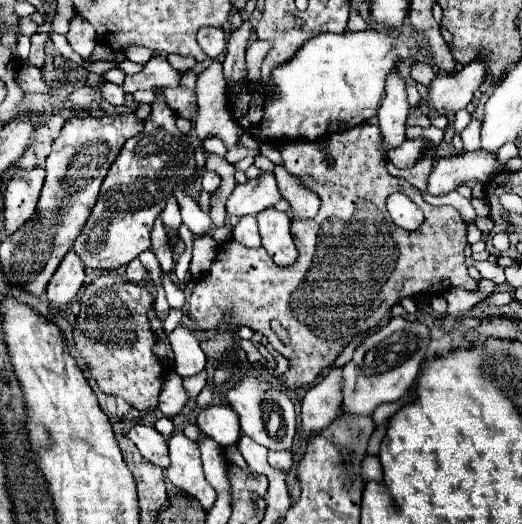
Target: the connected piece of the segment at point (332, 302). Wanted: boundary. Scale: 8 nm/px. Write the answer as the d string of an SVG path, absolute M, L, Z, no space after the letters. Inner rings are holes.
M377 124L355 126L355 128L351 128L351 130L343 130L343 132L339 132L339 134L331 134L331 138L325 138L323 142L291 142L291 144L285 144L285 146L281 148L283 168L285 168L289 174L293 174L307 190L311 190L313 194L317 194L319 200L321 200L321 208L319 208L319 212L317 212L315 218L311 218L311 220L297 220L297 250L299 250L299 258L297 258L295 264L291 264L291 266L275 266L275 262L271 260L271 256L269 256L261 246L259 246L259 248L245 248L243 244L237 244L237 242L233 242L233 240L231 240L231 242L223 242L223 244L219 244L219 248L217 248L217 256L215 256L215 262L213 262L209 274L203 276L201 280L197 280L197 284L195 284L195 288L193 288L193 294L191 294L191 298L189 298L189 316L195 320L195 326L197 326L197 328L217 328L217 326L225 324L225 326L231 326L231 328L235 328L235 326L249 326L249 328L253 328L253 330L263 330L263 334L265 334L267 340L273 344L273 348L279 350L285 358L291 360L289 372L283 374L283 382L287 384L287 388L301 388L301 386L307 386L307 384L311 384L311 382L321 374L323 368L333 366L333 362L335 362L337 356L343 352L343 348L351 342L353 336L357 336L357 334L361 334L361 332L367 332L367 330L373 330L373 328L381 322L381 318L383 318L387 312L391 312L391 308L399 302L399 294L401 294L401 298L405 298L405 296L415 296L415 294L417 294L417 296L419 296L419 294L423 294L423 296L435 296L437 292L443 294L445 290L455 288L455 286L459 286L459 288L463 288L463 290L477 290L477 280L473 280L473 278L467 274L465 254L463 254L463 250L465 250L465 246L467 246L467 224L463 222L463 218L459 216L459 212L457 212L453 206L431 206L431 204L427 204L427 202L423 200L421 192L419 192L415 186L411 186L411 184L409 184L407 180L403 180L403 178L391 176L391 174L387 172L387 156L385 156L387 152L385 152L385 148L383 148L381 144L383 144L383 136L381 136L381 130L379 130ZM393 192L403 192L405 196L409 196L409 198L423 210L425 220L423 220L423 224L421 224L417 230L405 230L405 228L397 226L397 224L391 220L391 216L389 216L389 212L387 212L387 208L385 208L385 200L387 200L387 196L393 194ZM223 314L229 314L229 318L223 320ZM273 318L279 320L281 326L287 330L289 342L281 342L281 340L277 338L277 334L271 330L269 322L271 322Z

